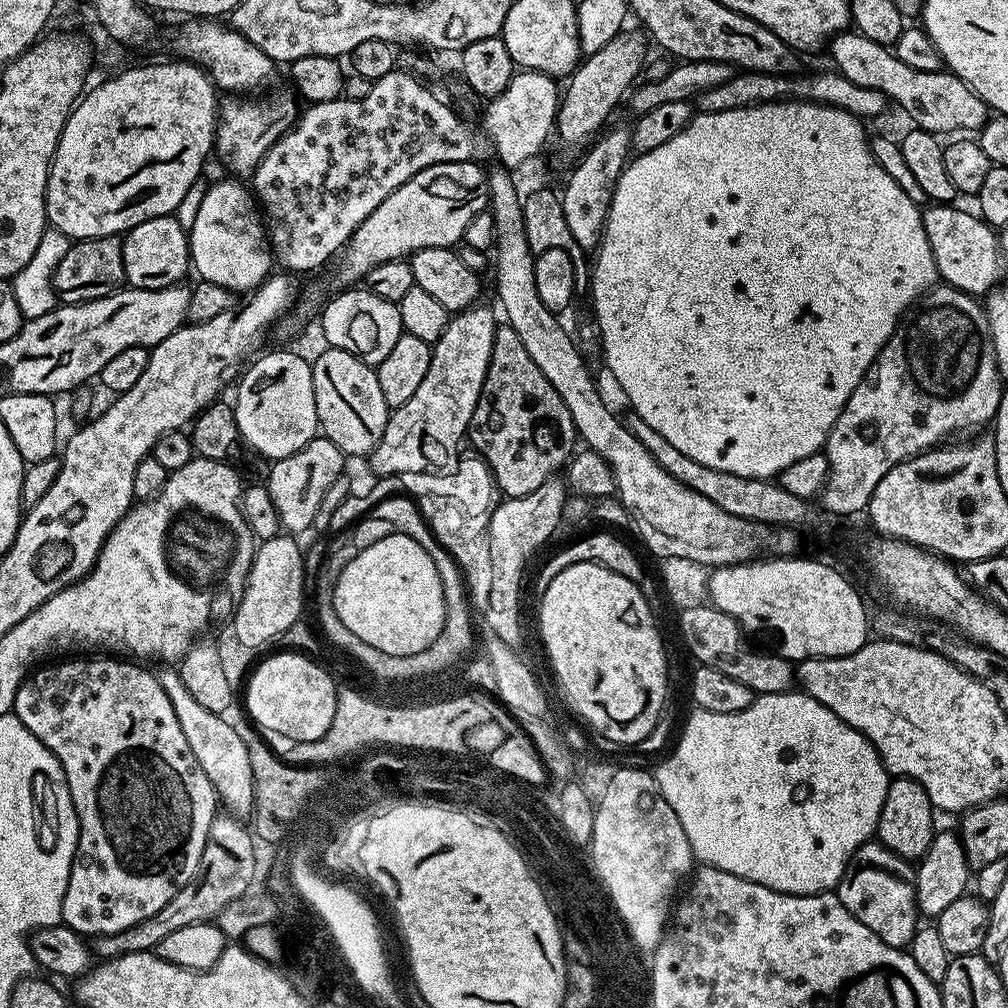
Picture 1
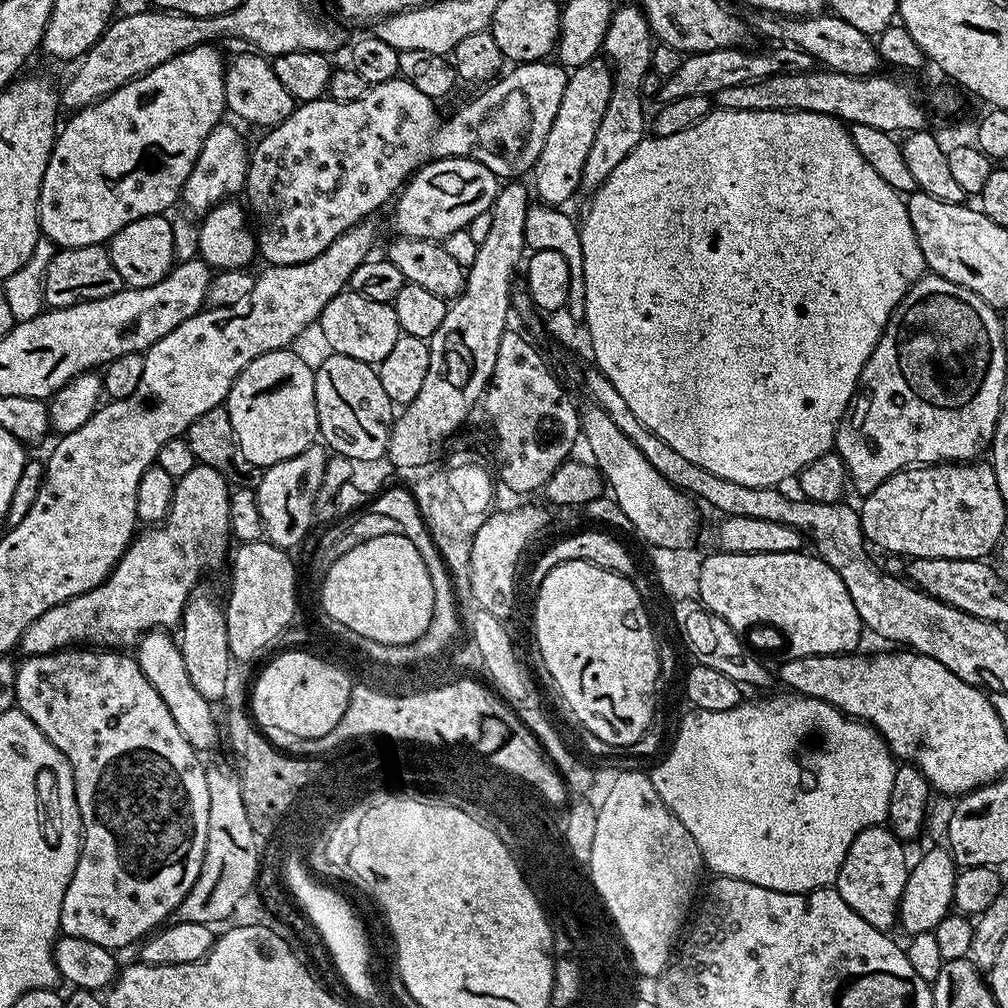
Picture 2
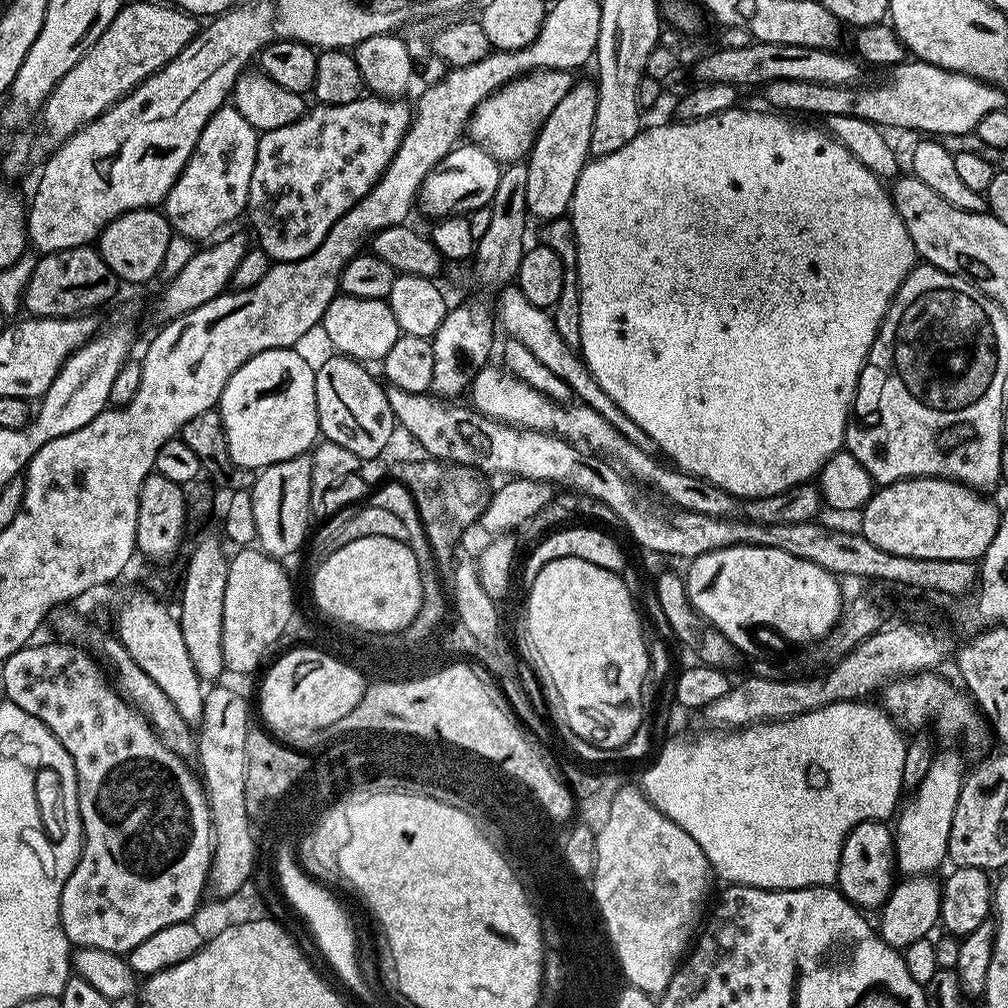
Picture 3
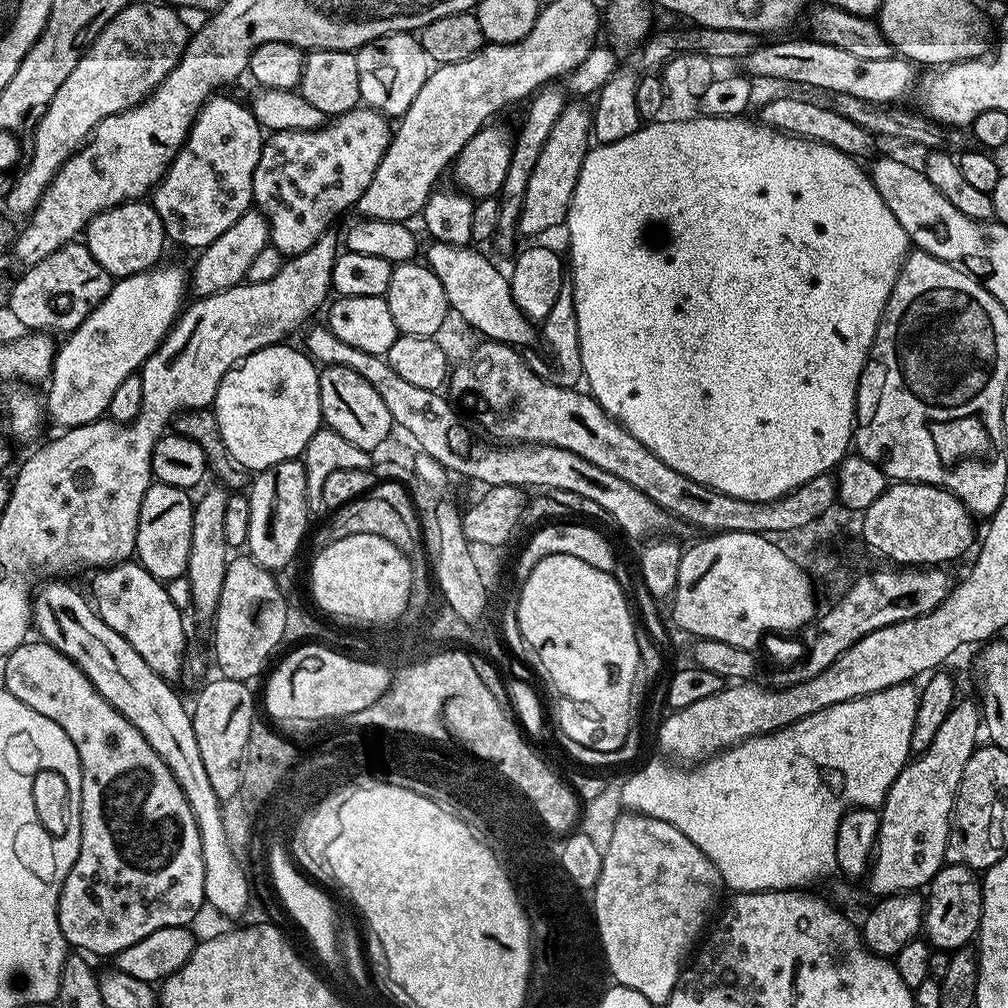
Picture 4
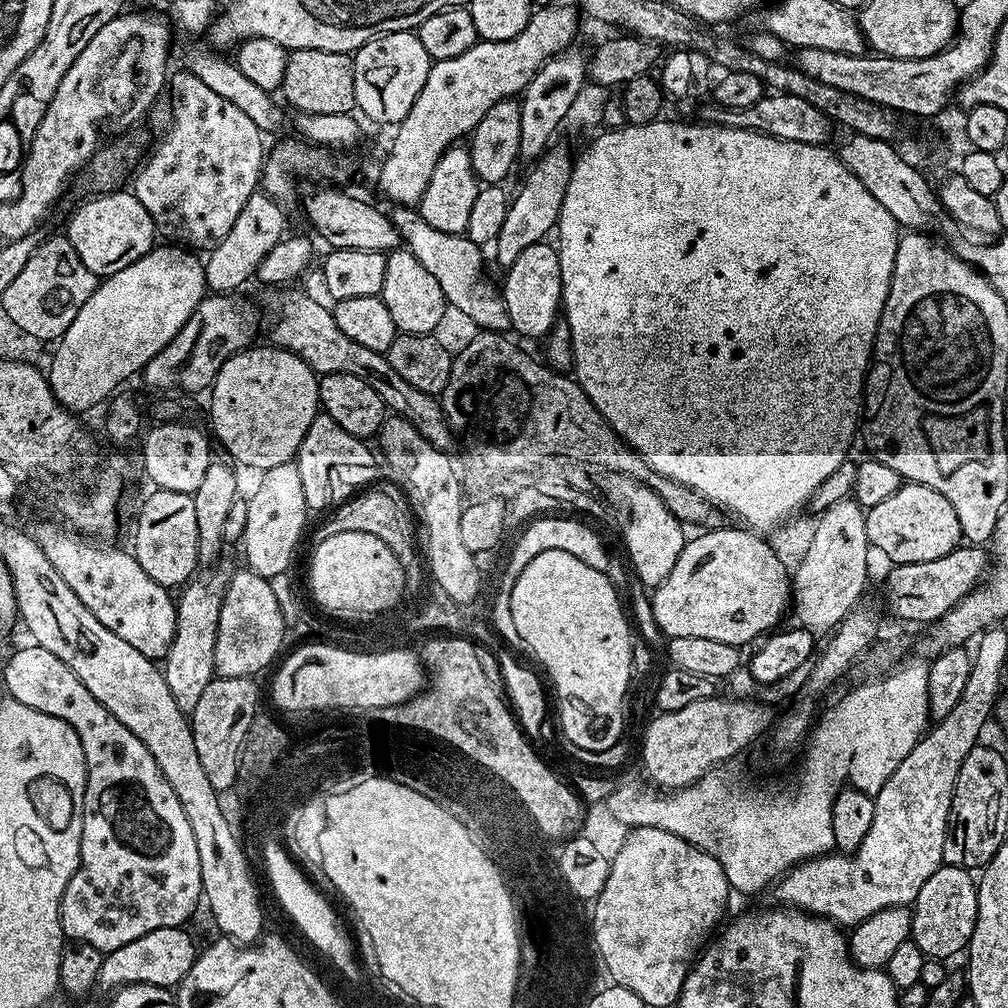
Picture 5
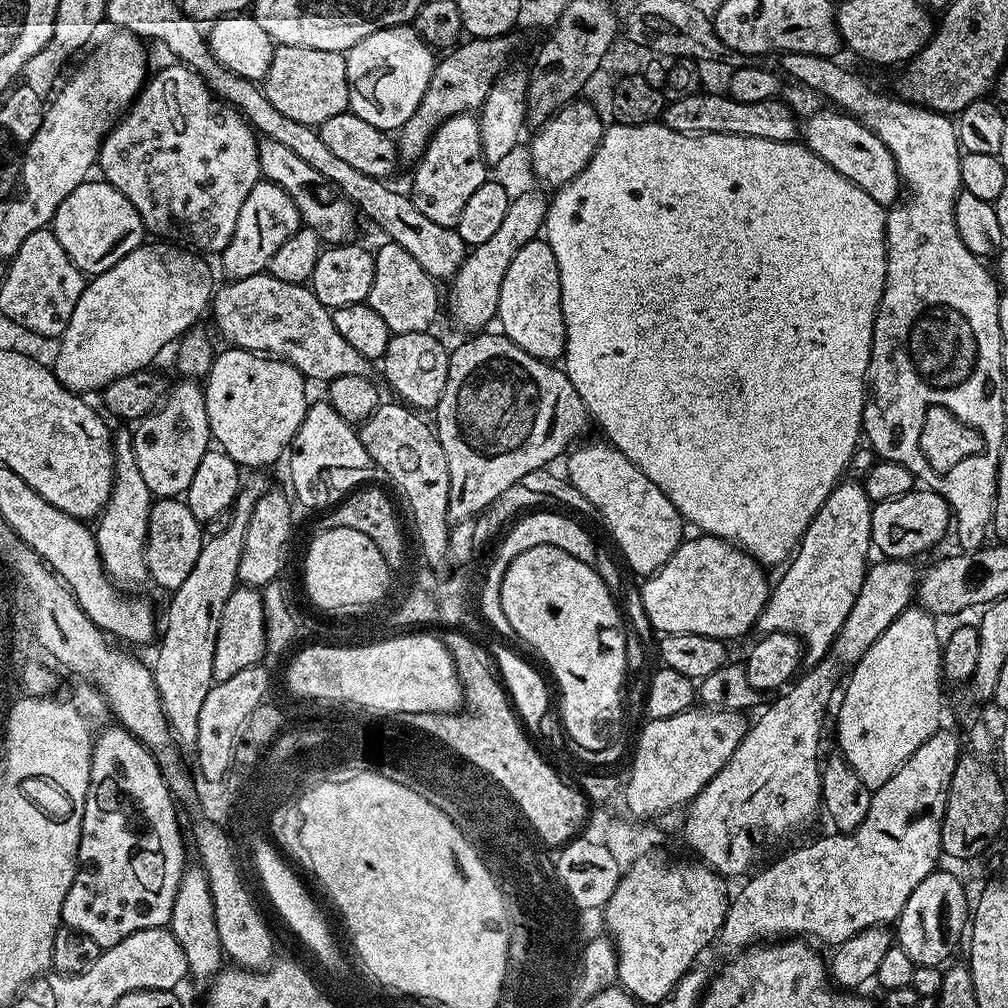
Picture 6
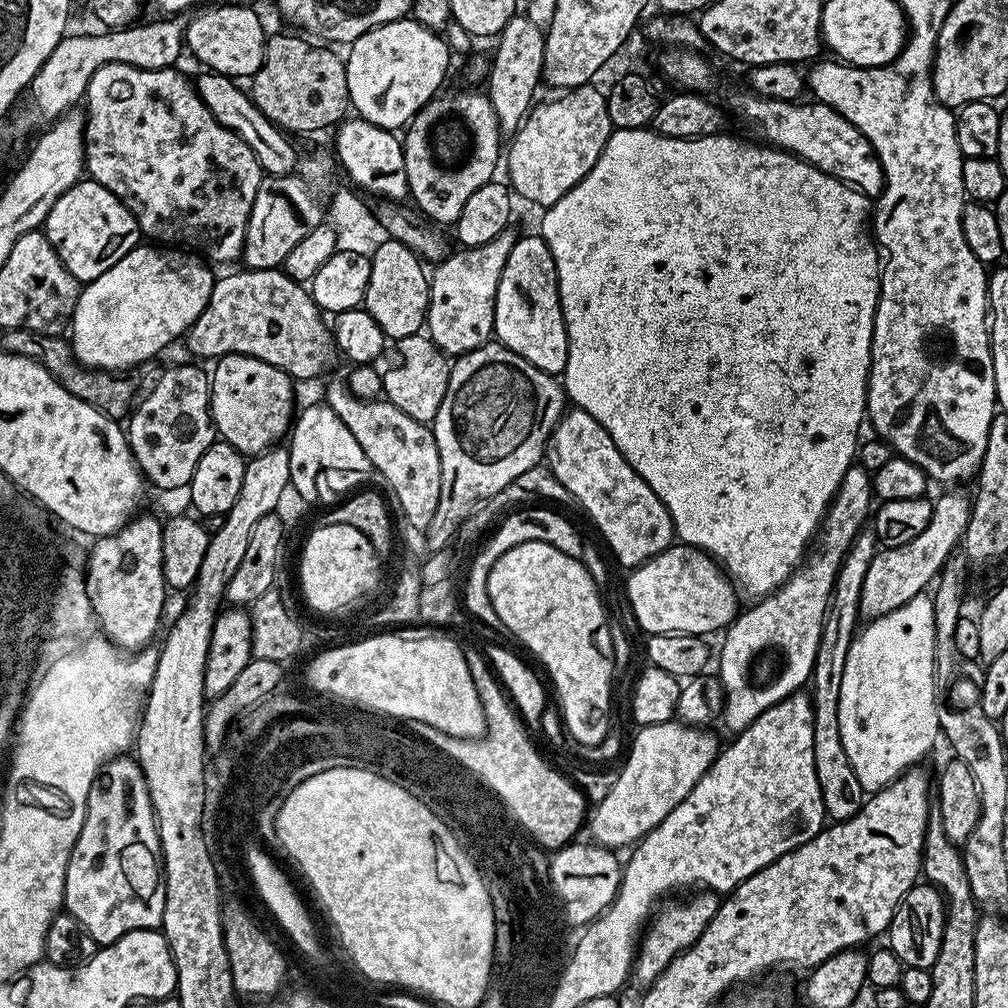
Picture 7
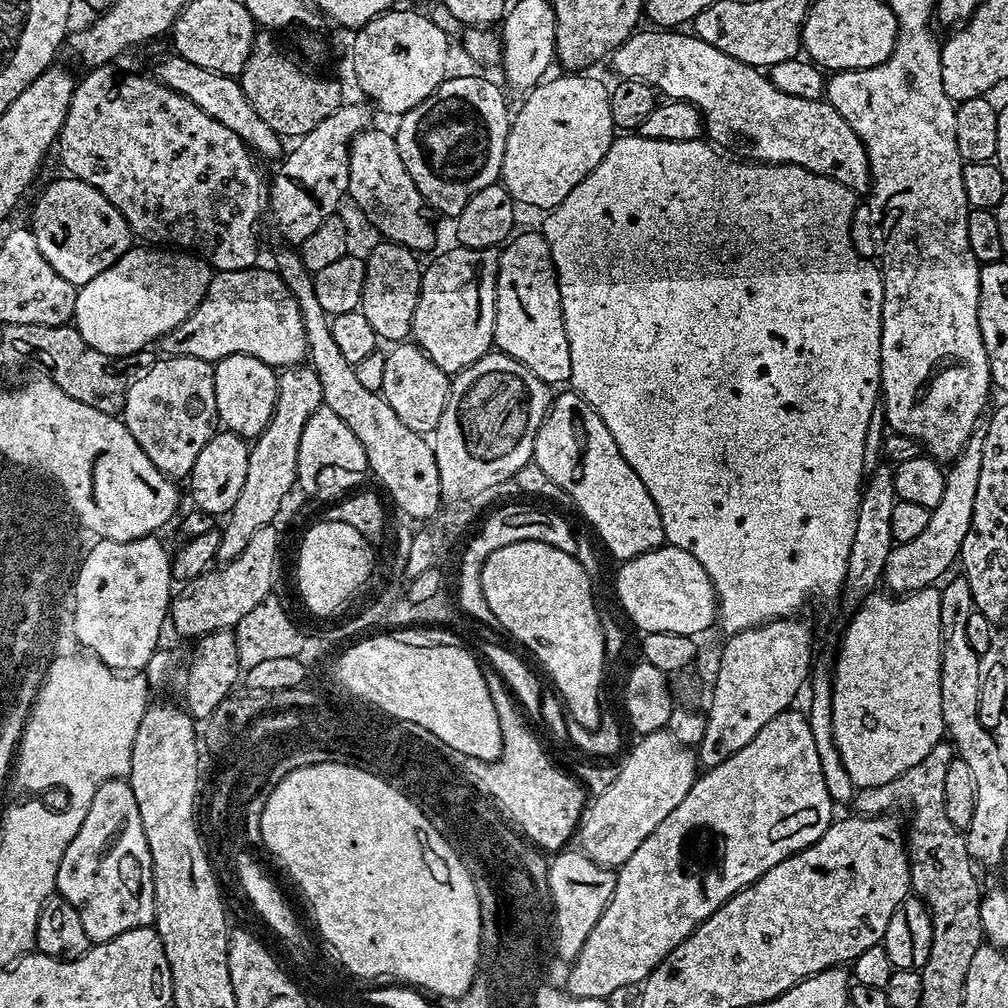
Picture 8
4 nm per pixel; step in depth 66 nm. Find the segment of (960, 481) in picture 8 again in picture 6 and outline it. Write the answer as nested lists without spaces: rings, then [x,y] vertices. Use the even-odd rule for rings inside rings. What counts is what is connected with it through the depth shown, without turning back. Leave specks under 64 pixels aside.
[[[880,558],[864,573],[862,590],[856,592],[854,606],[850,606],[850,614],[840,628],[834,641],[834,652],[844,660],[855,662],[863,656],[864,651],[876,641],[883,632],[901,616],[905,608],[913,603],[918,583],[918,568],[911,559],[893,560]]]

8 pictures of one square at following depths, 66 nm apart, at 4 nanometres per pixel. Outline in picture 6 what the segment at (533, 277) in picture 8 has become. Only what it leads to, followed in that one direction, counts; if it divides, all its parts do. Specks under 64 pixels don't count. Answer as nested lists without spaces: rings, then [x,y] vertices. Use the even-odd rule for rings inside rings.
[[[537,238],[526,242],[514,262],[506,269],[506,278],[502,278],[500,301],[496,307],[499,331],[510,338],[526,354],[539,360],[556,362],[564,354],[564,315],[560,297],[560,275],[558,258],[550,250],[548,241]]]

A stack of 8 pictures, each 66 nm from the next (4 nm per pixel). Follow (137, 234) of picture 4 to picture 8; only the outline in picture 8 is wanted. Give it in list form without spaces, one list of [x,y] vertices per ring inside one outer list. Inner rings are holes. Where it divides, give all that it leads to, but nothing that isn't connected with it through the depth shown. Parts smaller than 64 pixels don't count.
[[[75,178],[63,179],[45,186],[32,208],[30,227],[42,258],[46,258],[66,282],[79,286],[114,266],[114,262],[133,247],[134,237],[126,218],[122,218],[94,186]]]

